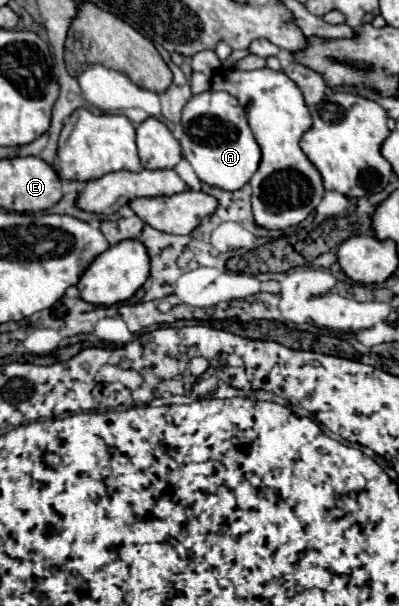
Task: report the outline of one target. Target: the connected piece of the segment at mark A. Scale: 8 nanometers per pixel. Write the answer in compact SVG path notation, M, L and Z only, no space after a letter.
M206 91L194 95L182 111L182 129L184 135L180 145L184 159L188 159L194 167L200 181L226 191L236 191L242 189L256 173L260 163L260 147L250 131L244 107L230 93Z

